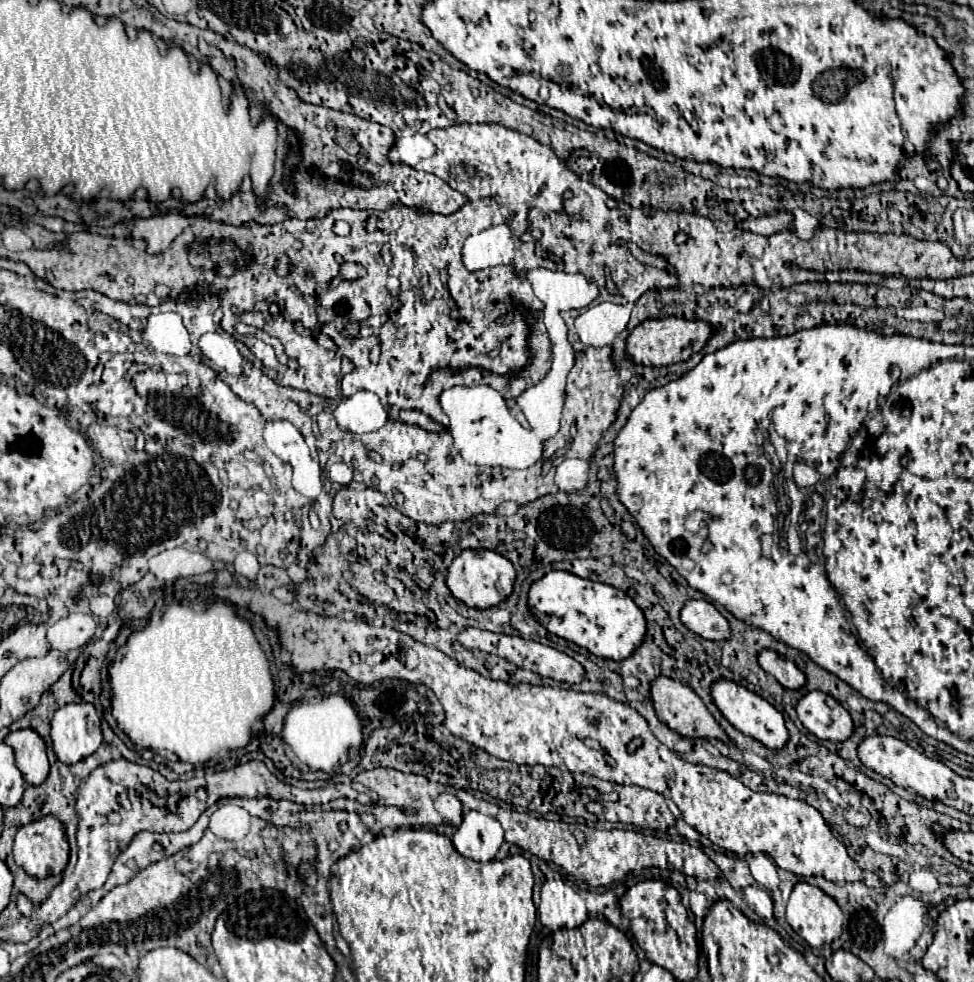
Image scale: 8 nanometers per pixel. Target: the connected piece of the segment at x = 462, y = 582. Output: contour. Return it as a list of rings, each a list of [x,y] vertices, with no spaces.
[[[463,550],[449,566],[447,586],[457,600],[465,602],[471,608],[483,610],[507,600],[507,596],[511,596],[513,592],[515,578],[517,578],[515,566],[505,556],[493,550]]]

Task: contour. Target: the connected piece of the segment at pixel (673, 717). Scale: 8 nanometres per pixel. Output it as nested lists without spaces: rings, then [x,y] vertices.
[[[657,676],[651,682],[651,700],[655,706],[655,714],[659,720],[663,720],[671,730],[685,738],[719,738],[727,740],[727,734],[721,730],[721,726],[715,722],[711,712],[705,708],[703,700],[685,684],[671,680],[667,676]]]

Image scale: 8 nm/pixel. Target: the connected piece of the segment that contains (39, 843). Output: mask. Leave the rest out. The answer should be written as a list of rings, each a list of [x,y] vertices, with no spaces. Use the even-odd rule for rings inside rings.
[[[43,816],[43,820],[33,820],[31,824],[21,826],[15,836],[13,856],[15,856],[15,862],[31,876],[45,878],[51,874],[61,874],[69,860],[69,842],[61,820],[55,816]]]

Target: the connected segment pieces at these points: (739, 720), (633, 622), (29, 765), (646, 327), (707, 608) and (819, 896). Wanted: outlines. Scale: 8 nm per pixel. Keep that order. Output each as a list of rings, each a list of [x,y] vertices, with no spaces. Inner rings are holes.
[[[717,680],[713,684],[713,700],[719,708],[719,712],[743,734],[759,740],[763,746],[767,746],[769,750],[781,750],[785,748],[787,740],[789,740],[789,730],[785,726],[785,718],[783,714],[771,706],[767,700],[763,700],[759,694],[731,682],[731,680]]]
[[[553,570],[537,580],[529,590],[529,608],[549,616],[545,628],[551,634],[575,642],[601,658],[625,660],[645,640],[647,622],[643,610],[623,590],[579,578],[571,572]]]
[[[21,728],[9,732],[5,742],[15,750],[17,768],[21,770],[25,782],[39,786],[49,772],[45,740],[33,728]]]
[[[675,316],[663,320],[645,320],[629,334],[627,354],[635,364],[667,366],[667,364],[689,360],[707,344],[709,338],[711,338],[711,324],[703,324],[703,320],[683,320]]]
[[[689,600],[681,610],[683,624],[701,638],[707,640],[727,640],[731,638],[731,628],[725,616],[707,600]]]
[[[797,882],[787,904],[787,922],[811,948],[821,948],[823,944],[831,944],[841,936],[845,916],[837,902],[831,896],[827,896],[821,888],[807,882]]]

